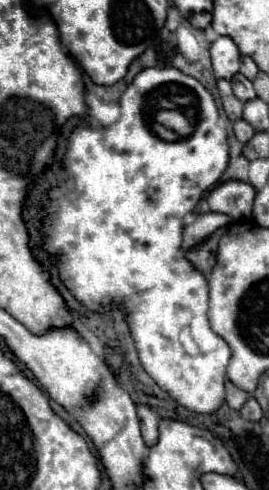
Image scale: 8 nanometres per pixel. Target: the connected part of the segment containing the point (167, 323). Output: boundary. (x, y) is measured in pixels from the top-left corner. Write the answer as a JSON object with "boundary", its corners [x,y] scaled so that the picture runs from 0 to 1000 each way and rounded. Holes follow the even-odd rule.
{"boundary":[[[643,137],[524,145],[450,194],[442,214],[442,251],[390,263],[279,263],[264,271],[242,316],[249,373],[197,390],[197,414],[182,422],[182,439],[197,443],[175,443],[167,508],[219,520],[227,569],[323,631],[375,631],[413,614],[465,627],[524,745],[606,798],[717,843],[799,843],[836,818],[836,753],[859,716],[851,704],[777,671],[770,569],[703,541],[665,504],[680,488],[680,443],[717,431],[755,390],[799,378],[844,341],[844,276],[814,255],[792,194],[740,173],[732,161]],[[561,202],[673,210],[665,222],[710,235],[695,243],[717,255],[717,271],[613,288],[569,259],[524,259],[524,239],[546,235],[546,206]],[[688,667],[740,676],[740,724],[703,724],[673,704],[665,684]]]}

